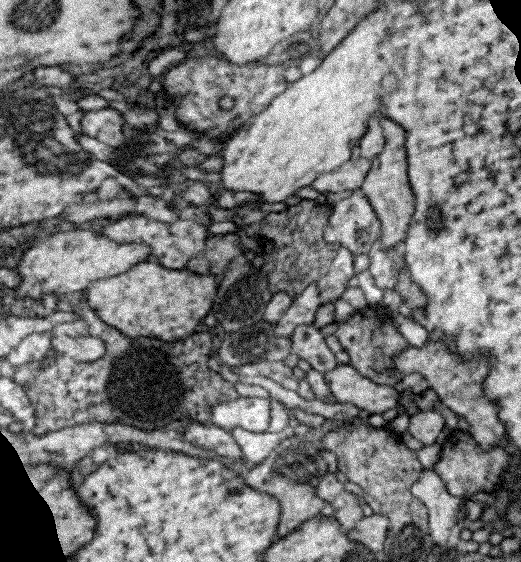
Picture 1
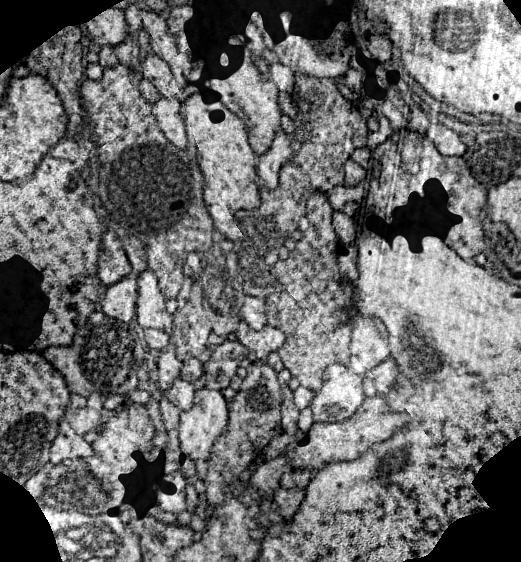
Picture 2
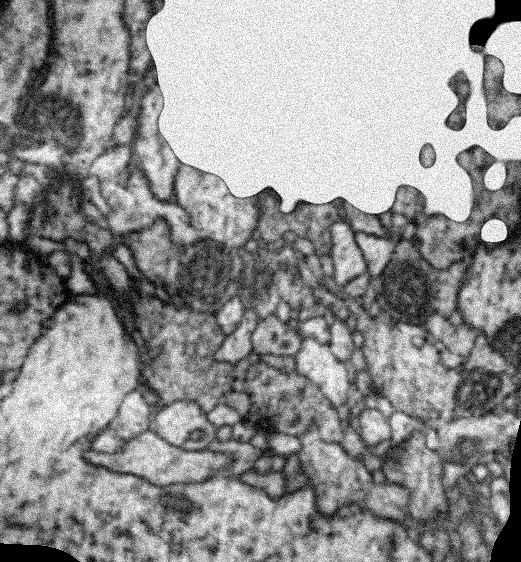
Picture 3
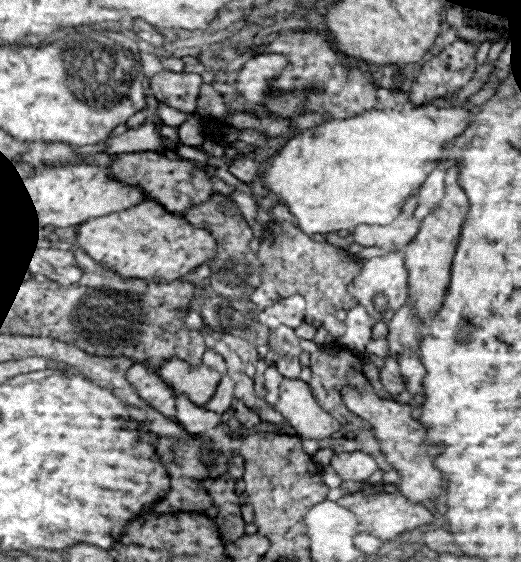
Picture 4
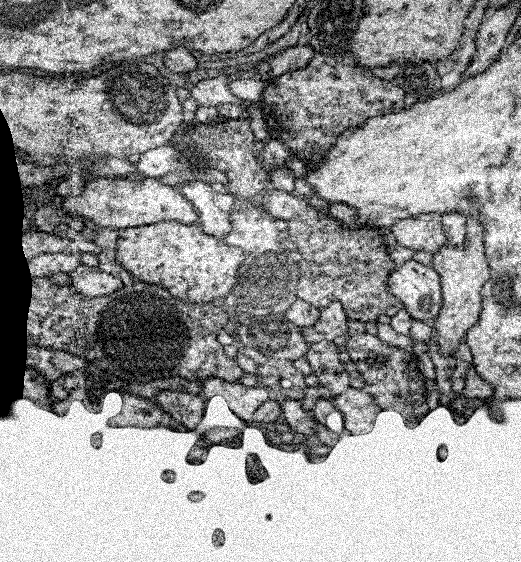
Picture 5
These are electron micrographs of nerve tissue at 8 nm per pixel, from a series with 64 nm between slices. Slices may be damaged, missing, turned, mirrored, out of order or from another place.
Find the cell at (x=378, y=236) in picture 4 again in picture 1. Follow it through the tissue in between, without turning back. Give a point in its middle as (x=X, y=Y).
(x=350, y=175)

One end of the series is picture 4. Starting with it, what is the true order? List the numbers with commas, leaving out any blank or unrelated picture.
4, 1, 3, 5, 2

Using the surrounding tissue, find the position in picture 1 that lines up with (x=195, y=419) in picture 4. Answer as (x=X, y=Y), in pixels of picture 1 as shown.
(x=263, y=446)

